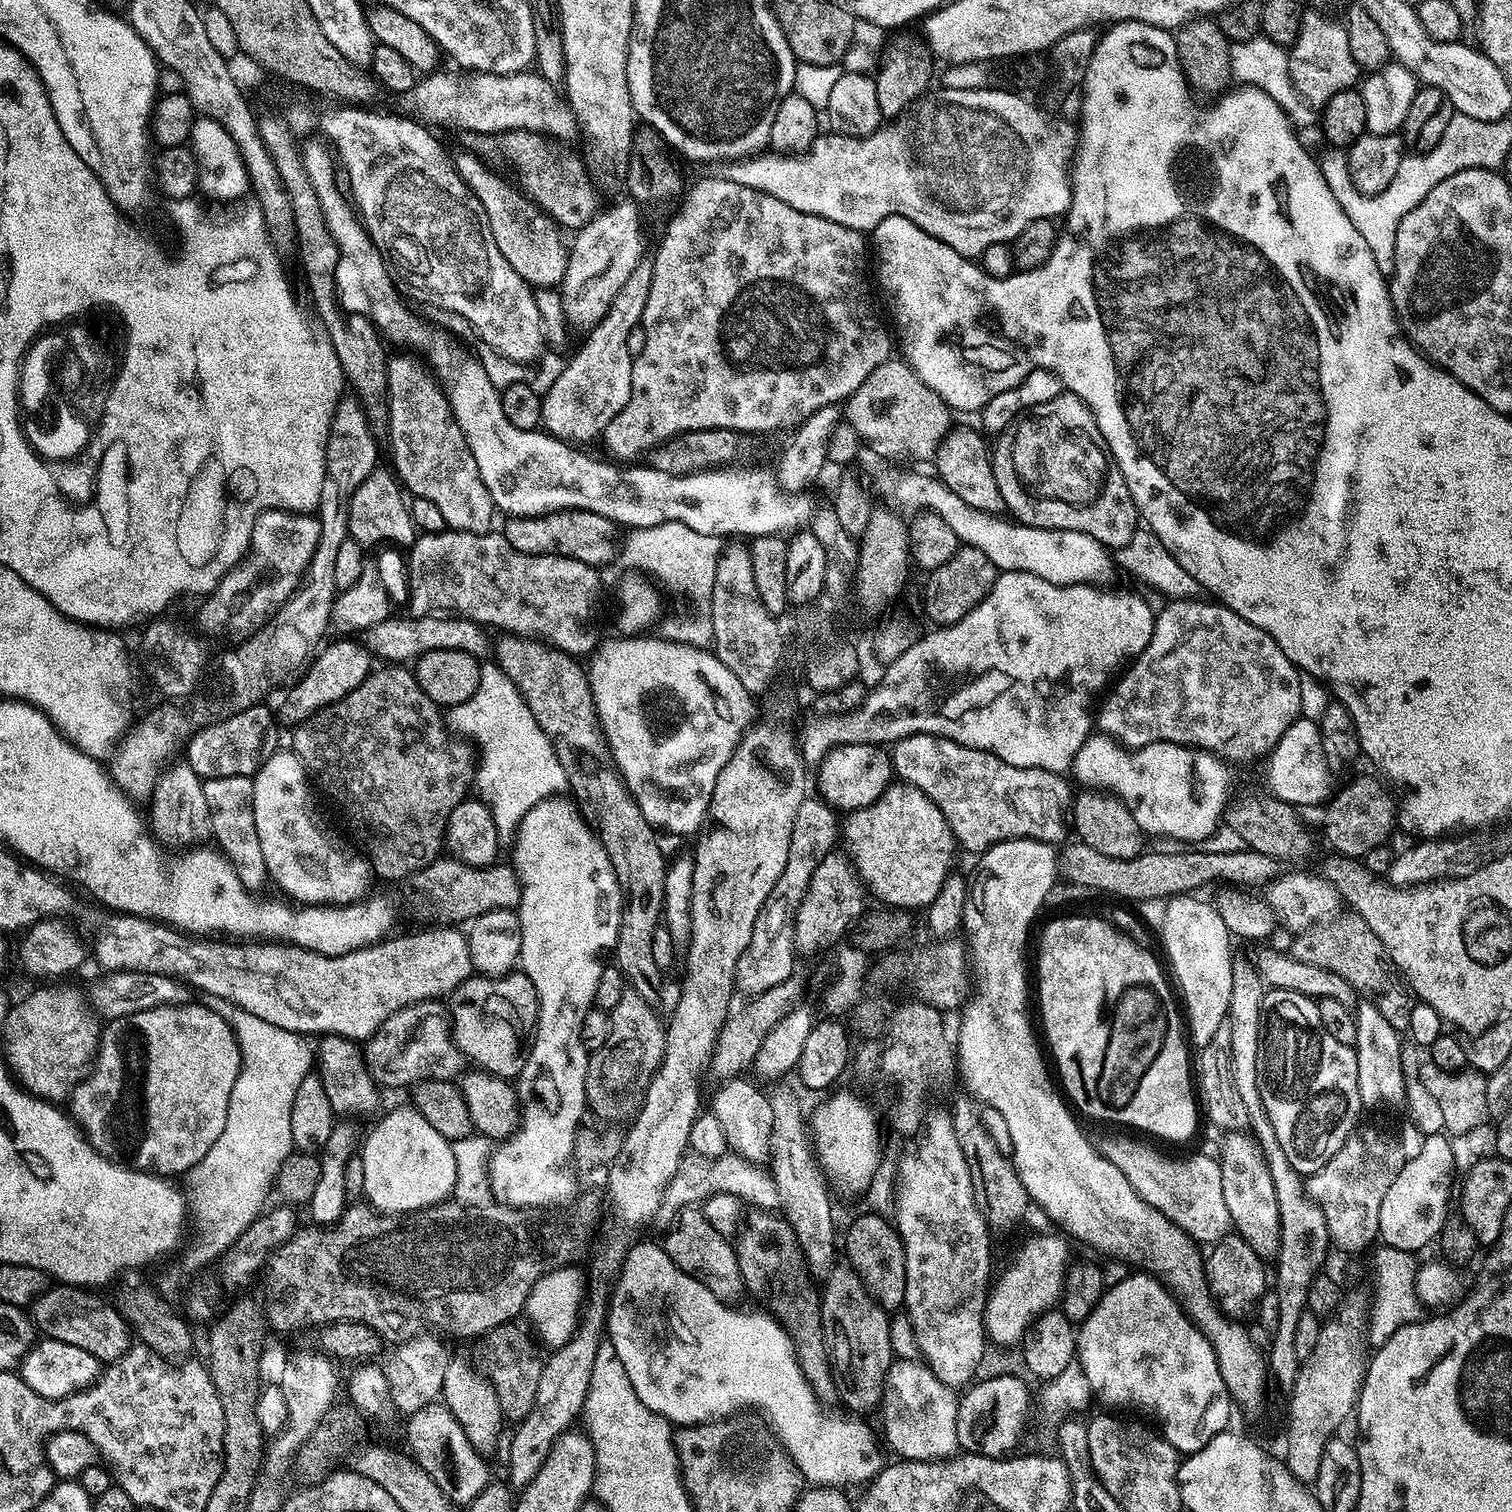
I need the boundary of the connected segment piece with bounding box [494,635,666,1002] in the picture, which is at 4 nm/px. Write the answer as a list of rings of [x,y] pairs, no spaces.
[[[509,635],[501,644],[494,648],[495,661],[500,669],[514,682],[514,686],[522,694],[526,706],[530,706],[530,714],[534,714],[534,720],[550,738],[554,746],[554,754],[558,754],[558,762],[562,762],[562,770],[568,779],[568,792],[571,799],[578,805],[581,816],[588,823],[588,827],[596,833],[614,866],[614,874],[618,878],[620,893],[624,899],[624,905],[620,911],[620,925],[618,926],[618,938],[614,949],[615,967],[624,975],[627,987],[640,995],[641,1000],[652,1002],[652,999],[660,992],[660,976],[662,970],[654,962],[651,946],[652,932],[662,920],[664,911],[664,876],[666,860],[660,844],[656,841],[657,829],[642,814],[638,802],[630,794],[626,782],[620,777],[620,769],[616,767],[610,746],[604,737],[604,731],[600,725],[600,716],[596,712],[596,703],[592,701],[592,691],[588,685],[588,673],[585,665],[575,656],[567,656],[556,648],[535,638]]]

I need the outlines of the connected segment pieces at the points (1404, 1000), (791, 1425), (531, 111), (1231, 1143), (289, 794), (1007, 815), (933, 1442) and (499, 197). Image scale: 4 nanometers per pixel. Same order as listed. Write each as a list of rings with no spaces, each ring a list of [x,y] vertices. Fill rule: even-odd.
[[[1344,915],[1299,933],[1292,941],[1291,955],[1302,962],[1334,970],[1334,974],[1344,978],[1361,997],[1371,998],[1370,1003],[1379,1010],[1382,1018],[1386,1018],[1386,1022],[1390,1022],[1390,1026],[1394,1026],[1396,1032],[1407,1033],[1410,1010],[1414,1003],[1411,988],[1404,981],[1404,975],[1394,966],[1390,954],[1386,954],[1386,946],[1378,942],[1378,934],[1374,934],[1374,930],[1366,926],[1361,916]]]
[[[659,1243],[656,1244],[636,1244],[623,1257],[620,1265],[620,1277],[616,1279],[616,1287],[612,1289],[612,1301],[608,1304],[608,1326],[606,1329],[607,1339],[612,1341],[614,1350],[618,1358],[622,1358],[622,1366],[626,1366],[626,1378],[630,1378],[630,1386],[634,1386],[634,1394],[642,1398],[642,1402],[654,1414],[666,1418],[673,1426],[693,1426],[700,1424],[710,1424],[723,1421],[725,1418],[732,1418],[735,1412],[740,1412],[743,1408],[757,1408],[764,1415],[766,1423],[772,1427],[774,1435],[780,1439],[780,1444],[785,1448],[787,1459],[791,1461],[797,1473],[809,1485],[819,1486],[825,1490],[844,1490],[847,1484],[867,1485],[873,1480],[880,1469],[886,1463],[886,1457],[880,1453],[880,1448],[876,1445],[876,1436],[872,1433],[872,1428],[867,1424],[865,1417],[860,1414],[845,1414],[840,1412],[824,1412],[825,1405],[822,1403],[816,1391],[800,1369],[800,1362],[796,1357],[796,1347],[792,1345],[792,1338],[789,1336],[784,1325],[775,1316],[764,1312],[743,1312],[740,1308],[731,1308],[731,1303],[725,1302],[715,1296],[702,1282],[698,1282],[690,1274],[686,1274],[679,1268],[663,1250]]]
[[[437,70],[417,79],[416,85],[406,94],[406,100],[412,103],[412,108],[421,121],[432,124],[446,124],[460,132],[513,132],[526,130],[527,132],[541,132],[557,142],[572,142],[578,136],[578,125],[574,110],[568,104],[557,85],[546,82],[540,73],[527,70],[518,73],[508,73],[499,76],[496,73],[461,71],[461,76],[452,72]]]
[[[1232,1130],[1220,1144],[1218,1159],[1222,1170],[1222,1194],[1226,1198],[1226,1210],[1230,1210],[1235,1235],[1240,1236],[1260,1257],[1275,1257],[1280,1249],[1280,1219],[1278,1218],[1278,1198],[1274,1194],[1274,1182],[1266,1166],[1266,1158],[1252,1135],[1244,1130]]]
[[[277,750],[273,756],[266,758],[264,765],[257,770],[256,775],[252,781],[254,786],[254,826],[258,826],[258,842],[262,845],[262,858],[266,858],[266,870],[270,877],[271,883],[277,884],[282,891],[285,892],[285,897],[291,898],[293,901],[299,902],[304,906],[311,906],[313,904],[351,904],[353,900],[361,899],[369,891],[368,888],[374,881],[374,873],[372,867],[364,859],[363,855],[355,847],[343,848],[340,844],[335,844],[322,829],[316,825],[316,820],[312,817],[312,812],[308,809],[308,788],[310,789],[310,780],[301,766],[301,762],[296,757],[296,753],[291,750]]]
[[[907,736],[891,745],[890,755],[895,775],[903,783],[922,790],[922,794],[942,810],[957,845],[963,851],[965,848],[968,852],[983,854],[987,848],[1003,840],[1044,840],[1055,845],[1056,840],[1065,839],[1064,824],[1066,828],[1070,816],[1070,792],[1068,796],[1068,784],[1063,775],[1010,766],[1010,762],[1002,762],[1002,758],[994,754],[955,744],[941,736]]]
[[[893,1359],[884,1379],[884,1436],[906,1460],[944,1462],[961,1451],[958,1442],[957,1393],[944,1384],[925,1363],[917,1360]]]
[[[460,150],[457,153],[454,159],[456,173],[476,195],[478,202],[482,202],[482,210],[486,210],[486,218],[490,222],[490,234],[494,234],[494,242],[498,242],[502,258],[506,258],[506,262],[510,262],[510,266],[514,266],[514,270],[518,270],[518,274],[533,289],[555,289],[563,280],[568,265],[569,245],[560,225],[533,204],[519,188],[507,179],[504,181],[499,171],[479,160],[473,152]]]

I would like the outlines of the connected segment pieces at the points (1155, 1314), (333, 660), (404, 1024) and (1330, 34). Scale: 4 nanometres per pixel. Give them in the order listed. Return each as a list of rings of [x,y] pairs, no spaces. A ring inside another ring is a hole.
[[[1129,1274],[1122,1282],[1118,1282],[1118,1286],[1105,1291],[1104,1296],[1098,1302],[1098,1306],[1094,1306],[1090,1318],[1086,1318],[1083,1324],[1079,1325],[1078,1359],[1086,1378],[1090,1378],[1092,1394],[1097,1401],[1101,1400],[1102,1403],[1109,1404],[1112,1407],[1109,1409],[1112,1410],[1120,1410],[1116,1408],[1137,1408],[1138,1411],[1153,1416],[1160,1423],[1160,1428],[1158,1427],[1159,1435],[1163,1436],[1166,1442],[1170,1442],[1170,1446],[1174,1446],[1177,1453],[1191,1454],[1202,1450],[1202,1446],[1206,1446],[1206,1442],[1210,1442],[1210,1438],[1214,1438],[1219,1432],[1225,1431],[1229,1427],[1228,1419],[1232,1416],[1234,1401],[1228,1392],[1226,1382],[1222,1382],[1222,1370],[1218,1370],[1218,1358],[1214,1354],[1212,1343],[1188,1319],[1187,1312],[1180,1307],[1180,1301],[1176,1299],[1175,1295],[1151,1274]]]
[[[336,640],[333,644],[326,645],[321,652],[319,649],[311,663],[303,669],[299,677],[301,680],[285,694],[284,701],[281,702],[280,708],[278,707],[279,719],[283,723],[285,720],[288,726],[295,726],[327,704],[346,698],[350,690],[358,687],[374,668],[373,653],[361,641],[360,644],[356,640]]]
[[[421,1000],[390,1014],[362,1048],[364,1066],[381,1089],[404,1088],[420,1080],[443,1080],[461,1071],[462,1057],[452,1043],[449,1023],[439,1003]]]
[[[1311,6],[1305,7],[1302,14],[1302,26],[1288,52],[1288,60],[1293,86],[1305,104],[1313,110],[1322,109],[1334,94],[1355,89],[1362,76],[1362,68],[1350,54],[1345,25],[1339,19],[1336,21],[1334,17]]]

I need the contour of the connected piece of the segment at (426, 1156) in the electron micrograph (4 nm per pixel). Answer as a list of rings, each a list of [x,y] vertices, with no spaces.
[[[414,1107],[396,1108],[388,1113],[362,1140],[367,1203],[377,1213],[397,1218],[445,1203],[455,1186],[452,1143],[442,1138]]]

